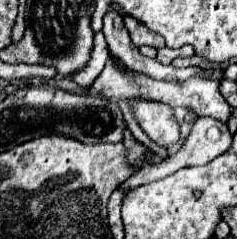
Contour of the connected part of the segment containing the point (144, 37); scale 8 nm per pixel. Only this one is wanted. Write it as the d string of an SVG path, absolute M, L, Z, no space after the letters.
M124 16L124 25L128 28L128 34L130 34L130 40L134 46L144 46L144 44L150 44L150 46L156 49L163 48L165 41L163 37L151 30L148 30L146 26L142 26L142 22L139 22L135 18L130 16Z

